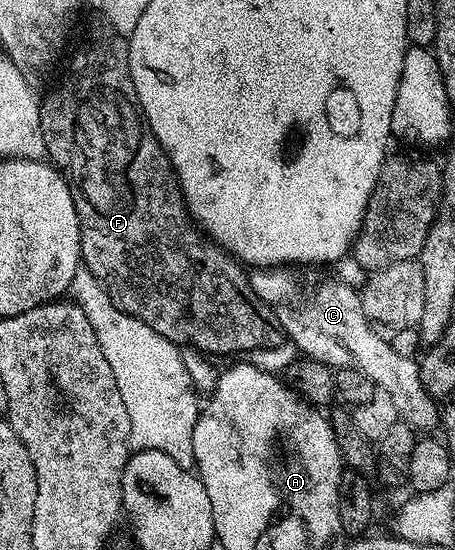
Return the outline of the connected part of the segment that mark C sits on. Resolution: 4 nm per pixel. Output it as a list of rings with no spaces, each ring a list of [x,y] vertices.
[[[274,266],[257,268],[248,275],[249,287],[275,312],[284,337],[301,349],[306,358],[338,370],[363,372],[374,387],[383,389],[395,400],[400,421],[417,432],[429,432],[438,425],[439,406],[434,395],[421,383],[421,370],[412,357],[399,356],[390,339],[375,329],[363,312],[360,293],[332,273],[317,268]]]

